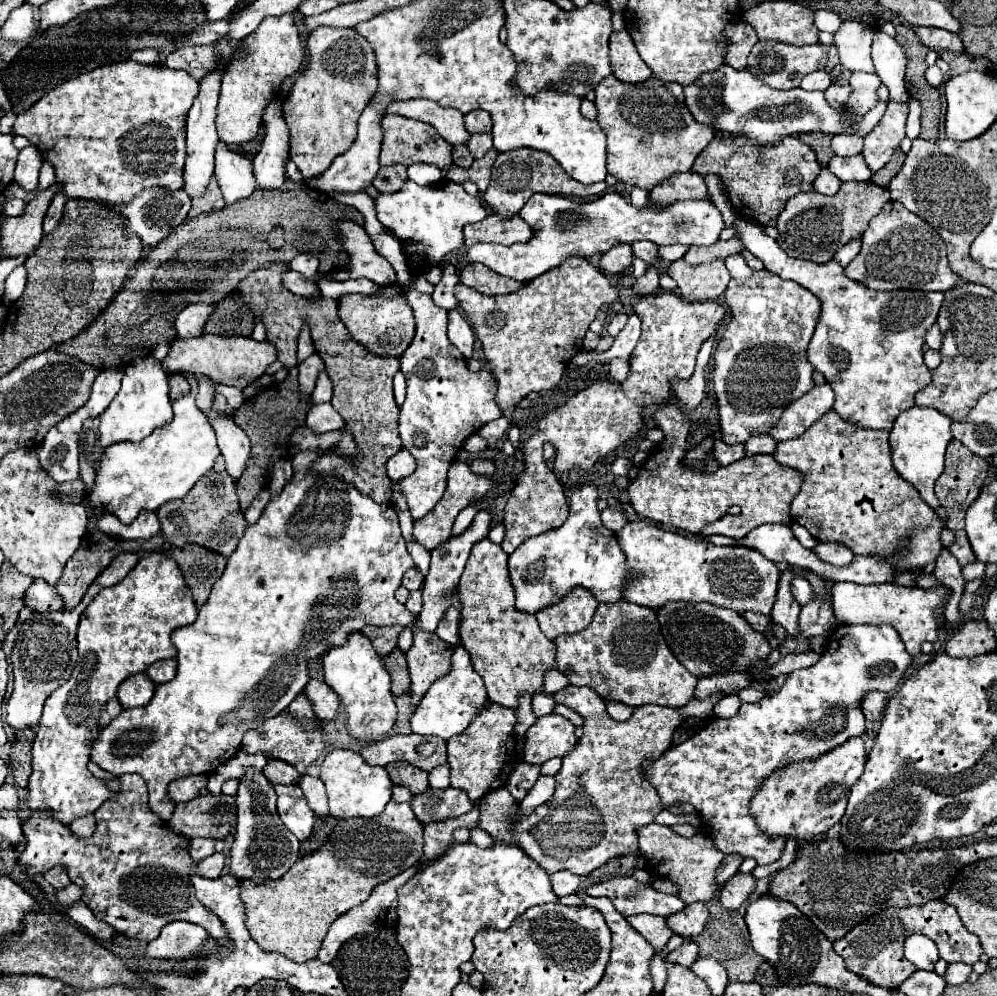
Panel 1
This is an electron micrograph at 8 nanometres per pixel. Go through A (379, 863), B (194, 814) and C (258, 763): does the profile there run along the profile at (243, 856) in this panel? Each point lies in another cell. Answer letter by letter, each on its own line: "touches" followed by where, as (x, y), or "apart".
A: touches (271, 880)
B: touches (236, 814)
C: touches (249, 770)

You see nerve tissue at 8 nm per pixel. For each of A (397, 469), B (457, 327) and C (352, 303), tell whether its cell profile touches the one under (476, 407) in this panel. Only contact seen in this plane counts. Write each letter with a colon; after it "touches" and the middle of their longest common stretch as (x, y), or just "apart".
A: touches (415, 464)
B: touches (450, 341)
C: touches (414, 322)

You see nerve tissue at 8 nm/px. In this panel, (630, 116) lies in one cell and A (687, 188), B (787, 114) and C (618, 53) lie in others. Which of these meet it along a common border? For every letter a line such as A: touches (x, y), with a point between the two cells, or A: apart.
A: touches (668, 177)
B: touches (692, 115)
C: touches (630, 82)

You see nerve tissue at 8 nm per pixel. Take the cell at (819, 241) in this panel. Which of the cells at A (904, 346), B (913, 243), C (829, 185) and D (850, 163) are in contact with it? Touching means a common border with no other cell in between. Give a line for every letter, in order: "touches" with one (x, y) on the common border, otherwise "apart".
A: touches (800, 258)
B: touches (873, 217)
C: touches (827, 194)
D: touches (856, 180)

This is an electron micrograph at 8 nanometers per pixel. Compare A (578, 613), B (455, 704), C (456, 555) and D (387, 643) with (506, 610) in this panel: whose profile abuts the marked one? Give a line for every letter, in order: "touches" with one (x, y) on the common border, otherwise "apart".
A: touches (541, 629)
B: touches (476, 671)
C: touches (467, 561)
D: apart

